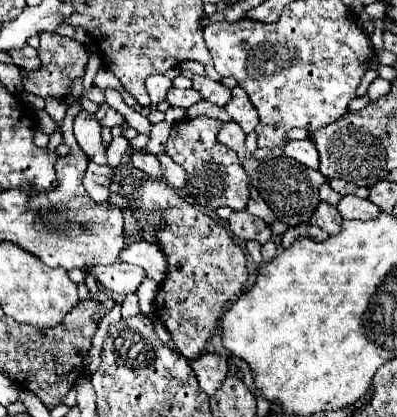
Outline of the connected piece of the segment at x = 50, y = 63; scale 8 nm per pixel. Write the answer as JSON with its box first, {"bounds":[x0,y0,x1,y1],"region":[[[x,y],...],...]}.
{"bounds":[23,33,87,99],"region":[[[39,33],[41,45],[39,45],[39,59],[41,59],[41,71],[39,73],[27,73],[27,79],[23,79],[23,85],[27,91],[39,95],[39,97],[57,97],[63,99],[73,83],[75,77],[81,77],[85,73],[87,65],[87,51],[79,41],[73,41],[69,37],[61,37],[57,33]]]}

